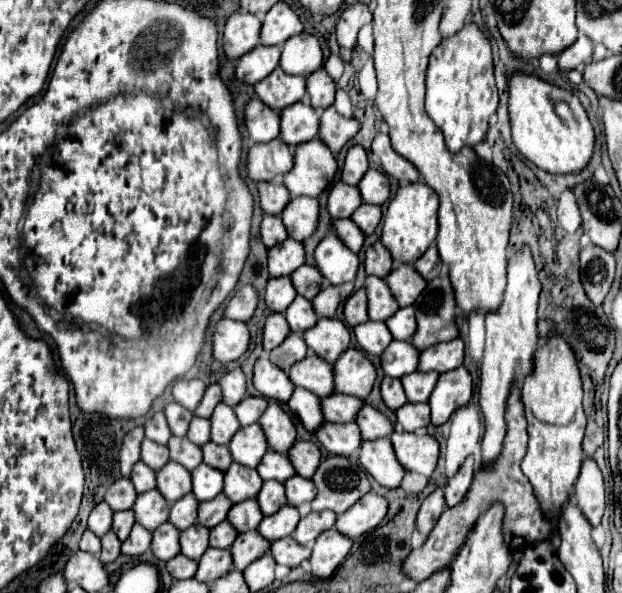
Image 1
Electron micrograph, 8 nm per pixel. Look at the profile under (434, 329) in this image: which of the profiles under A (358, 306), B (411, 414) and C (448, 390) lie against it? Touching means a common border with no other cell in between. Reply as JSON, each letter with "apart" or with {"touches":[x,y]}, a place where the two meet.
{"A":"apart","B":"apart","C":"apart"}

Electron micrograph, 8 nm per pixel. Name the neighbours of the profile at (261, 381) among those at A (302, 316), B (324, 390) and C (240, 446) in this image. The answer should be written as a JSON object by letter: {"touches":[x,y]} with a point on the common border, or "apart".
{"A":"apart","B":{"touches":[290,380]},"C":"apart"}

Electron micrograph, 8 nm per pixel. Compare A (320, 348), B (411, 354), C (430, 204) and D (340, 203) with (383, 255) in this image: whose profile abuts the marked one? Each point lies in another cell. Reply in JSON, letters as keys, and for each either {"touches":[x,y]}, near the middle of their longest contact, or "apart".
{"A":"apart","B":"apart","C":{"touches":[389,251]},"D":"apart"}

